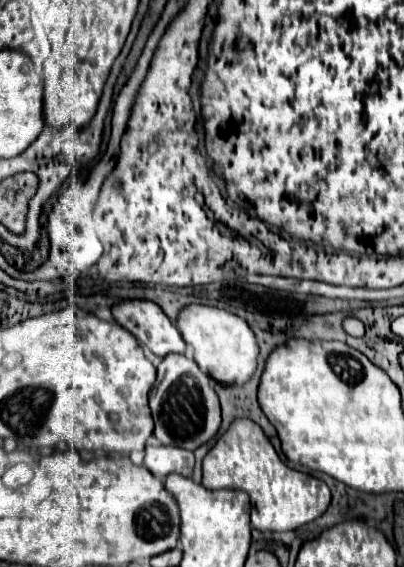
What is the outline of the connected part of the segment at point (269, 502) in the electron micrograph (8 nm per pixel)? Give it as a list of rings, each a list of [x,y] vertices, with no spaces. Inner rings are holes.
[[[238,419],[216,441],[202,463],[206,489],[240,489],[250,495],[252,527],[258,531],[296,531],[318,519],[330,505],[330,489],[312,475],[286,467],[262,429],[250,419]]]

